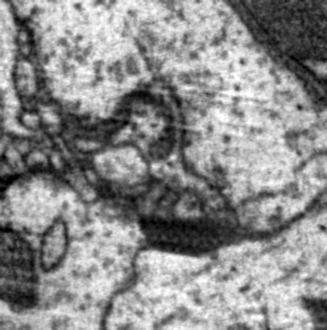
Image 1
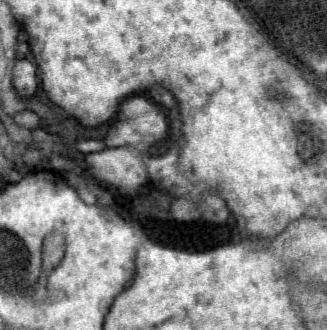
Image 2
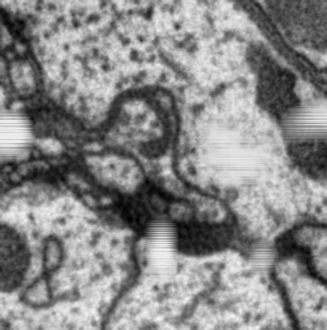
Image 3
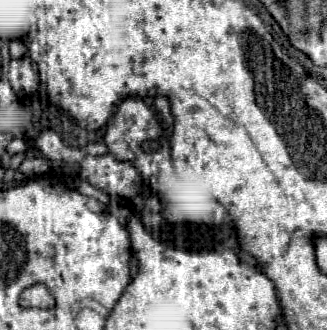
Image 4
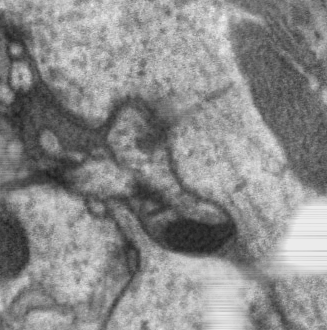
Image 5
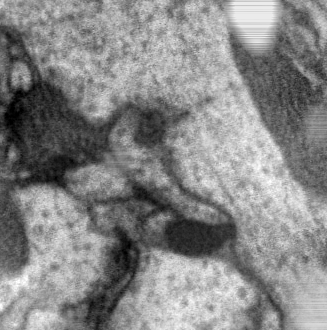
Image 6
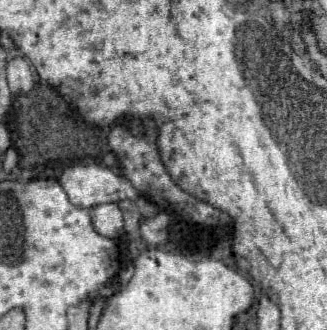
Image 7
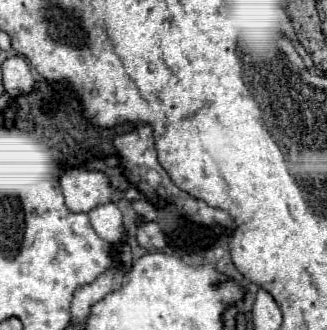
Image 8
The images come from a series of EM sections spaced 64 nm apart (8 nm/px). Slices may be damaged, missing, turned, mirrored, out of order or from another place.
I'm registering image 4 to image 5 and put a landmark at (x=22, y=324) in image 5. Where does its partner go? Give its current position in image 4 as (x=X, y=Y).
(x=22, y=324)

